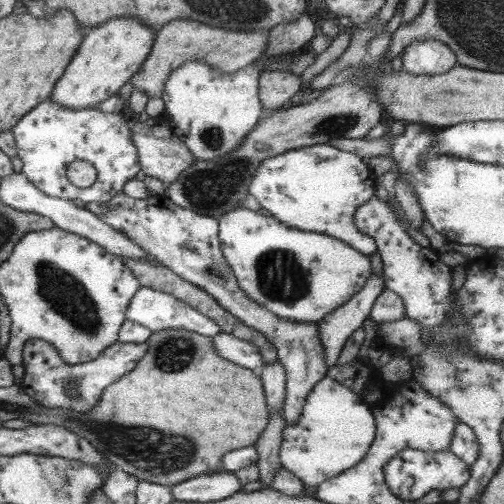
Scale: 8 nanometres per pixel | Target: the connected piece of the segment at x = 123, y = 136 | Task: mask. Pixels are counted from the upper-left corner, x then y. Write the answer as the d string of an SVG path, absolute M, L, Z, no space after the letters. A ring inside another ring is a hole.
M51 97L36 104L11 128L18 149L17 156L22 160L21 173L39 188L44 194L54 198L62 198L82 202L108 202L115 194L123 192L123 186L135 178L140 172L141 164L137 150L131 139L131 130L128 123L118 114L102 112L94 109L66 108L51 100ZM74 160L86 160L97 170L97 179L90 187L80 188L68 181L66 168Z

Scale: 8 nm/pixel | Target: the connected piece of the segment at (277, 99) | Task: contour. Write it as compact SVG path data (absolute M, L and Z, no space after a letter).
M265 70L259 76L259 87L263 108L276 110L301 90L301 80L289 70Z

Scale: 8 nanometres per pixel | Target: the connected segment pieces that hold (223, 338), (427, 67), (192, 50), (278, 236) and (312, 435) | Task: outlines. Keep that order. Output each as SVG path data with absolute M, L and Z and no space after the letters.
M220 333L213 336L213 347L218 356L238 364L238 366L252 370L258 366L264 366L262 355L257 346L231 334Z
M434 39L411 42L401 55L403 70L410 74L439 75L457 65L454 52Z
M172 20L157 29L150 54L130 81L134 88L139 88L149 98L160 98L164 92L165 80L175 68L180 68L187 60L203 60L222 72L236 72L263 57L268 42L268 31L230 32L198 22Z
M244 207L228 211L217 219L221 253L232 268L236 284L249 299L274 316L296 322L318 323L362 290L370 278L371 258L331 236L288 228L272 215L265 216Z
M334 378L320 380L306 397L297 423L282 433L279 461L305 486L318 486L358 464L375 437L372 406Z

